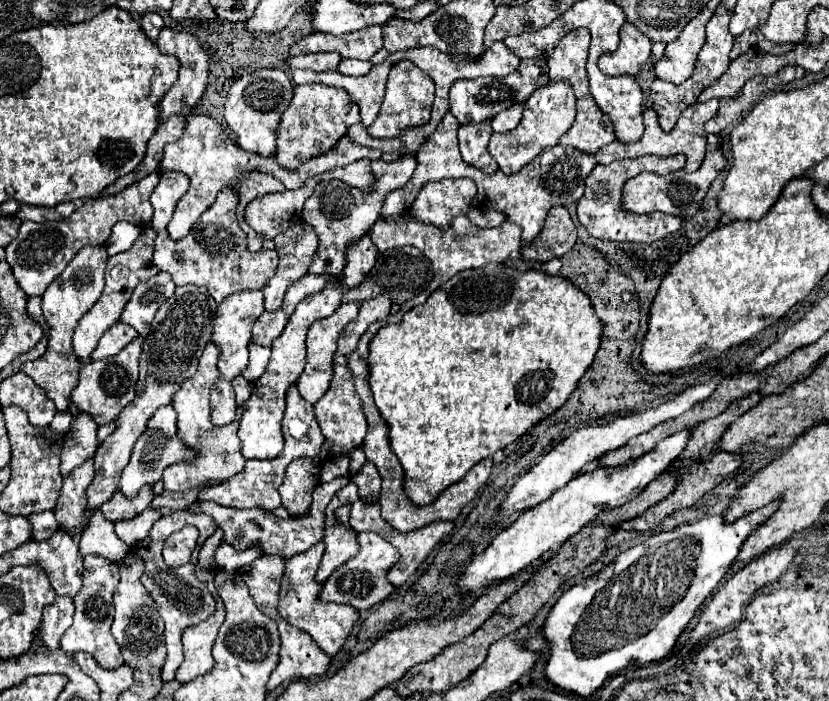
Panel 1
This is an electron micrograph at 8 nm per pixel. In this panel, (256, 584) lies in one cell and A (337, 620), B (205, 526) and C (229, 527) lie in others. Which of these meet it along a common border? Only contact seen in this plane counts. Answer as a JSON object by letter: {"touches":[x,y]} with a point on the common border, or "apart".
{"A":{"touches":[282,575]},"B":"apart","C":{"touches":[274,556]}}

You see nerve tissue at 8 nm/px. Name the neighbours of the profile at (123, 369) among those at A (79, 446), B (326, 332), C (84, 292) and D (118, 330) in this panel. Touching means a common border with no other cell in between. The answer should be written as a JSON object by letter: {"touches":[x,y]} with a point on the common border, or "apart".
{"A":{"touches":[91,415]},"B":"apart","C":{"touches":[77,383]},"D":{"touches":[116,353]}}

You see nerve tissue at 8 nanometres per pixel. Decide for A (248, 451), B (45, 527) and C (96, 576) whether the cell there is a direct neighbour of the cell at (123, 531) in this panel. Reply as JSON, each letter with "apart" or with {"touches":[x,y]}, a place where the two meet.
{"A":"apart","B":"apart","C":"apart"}

